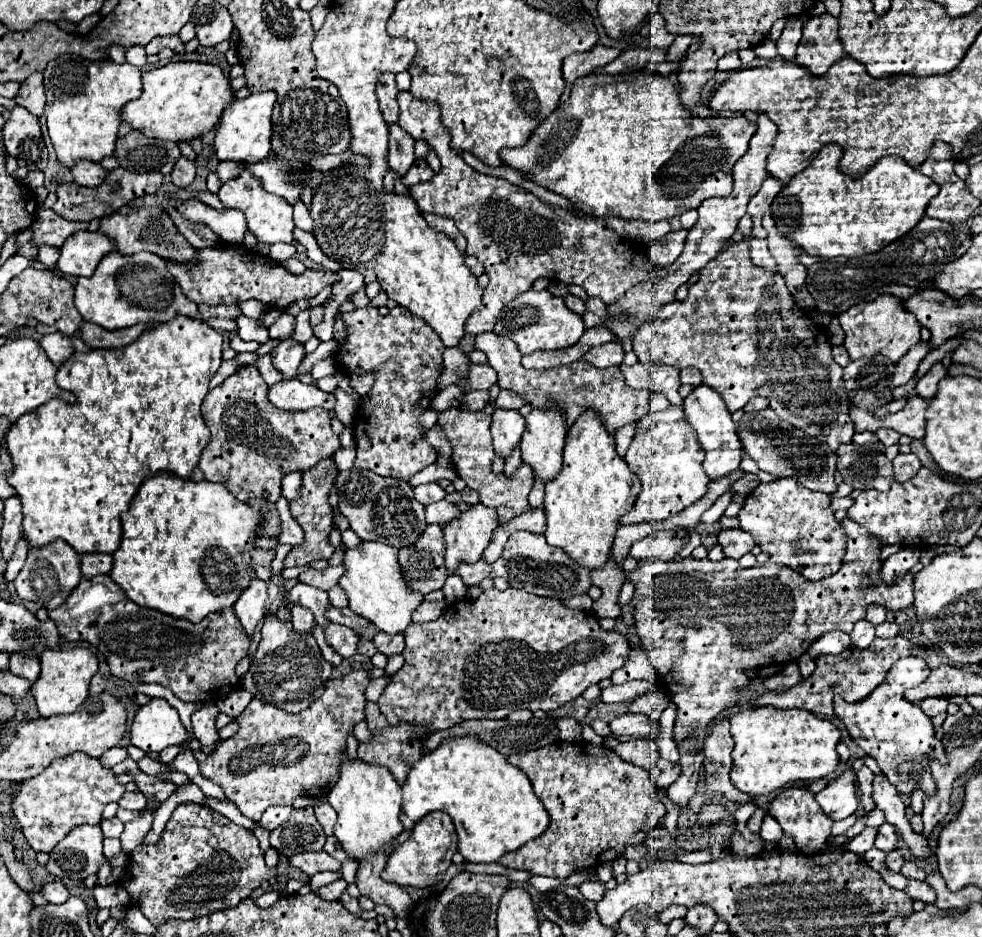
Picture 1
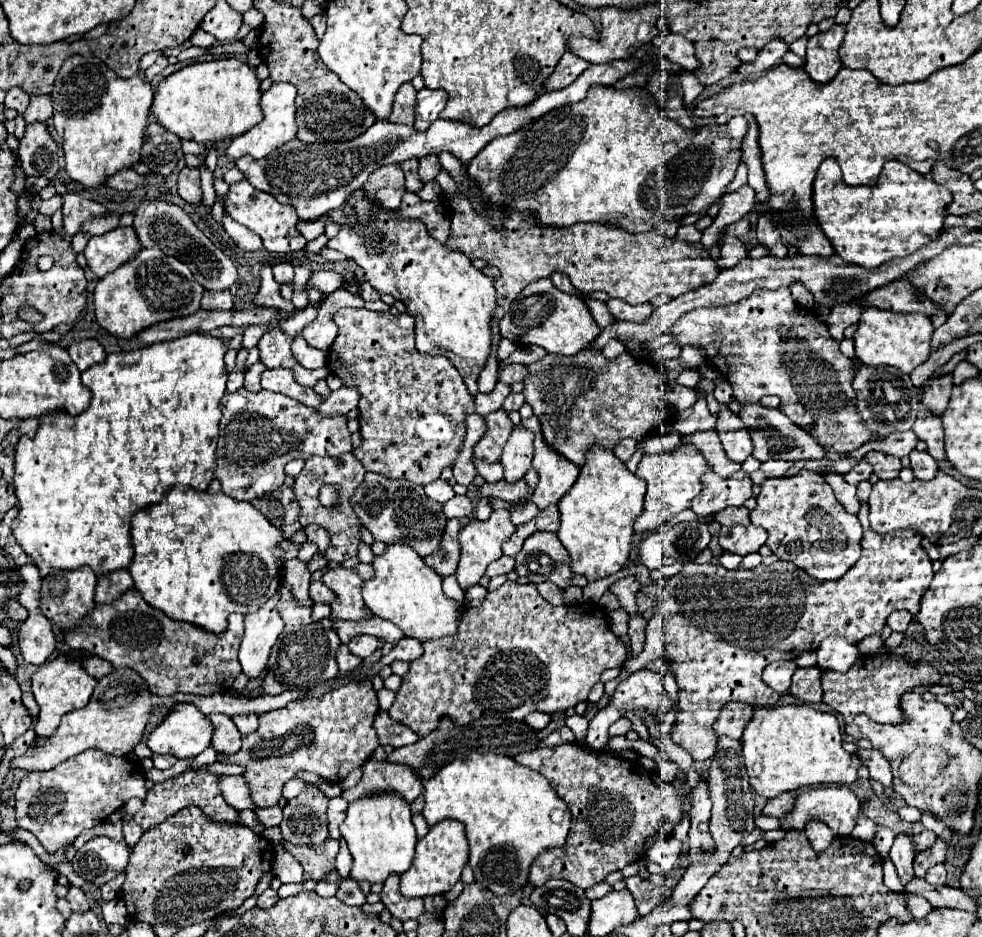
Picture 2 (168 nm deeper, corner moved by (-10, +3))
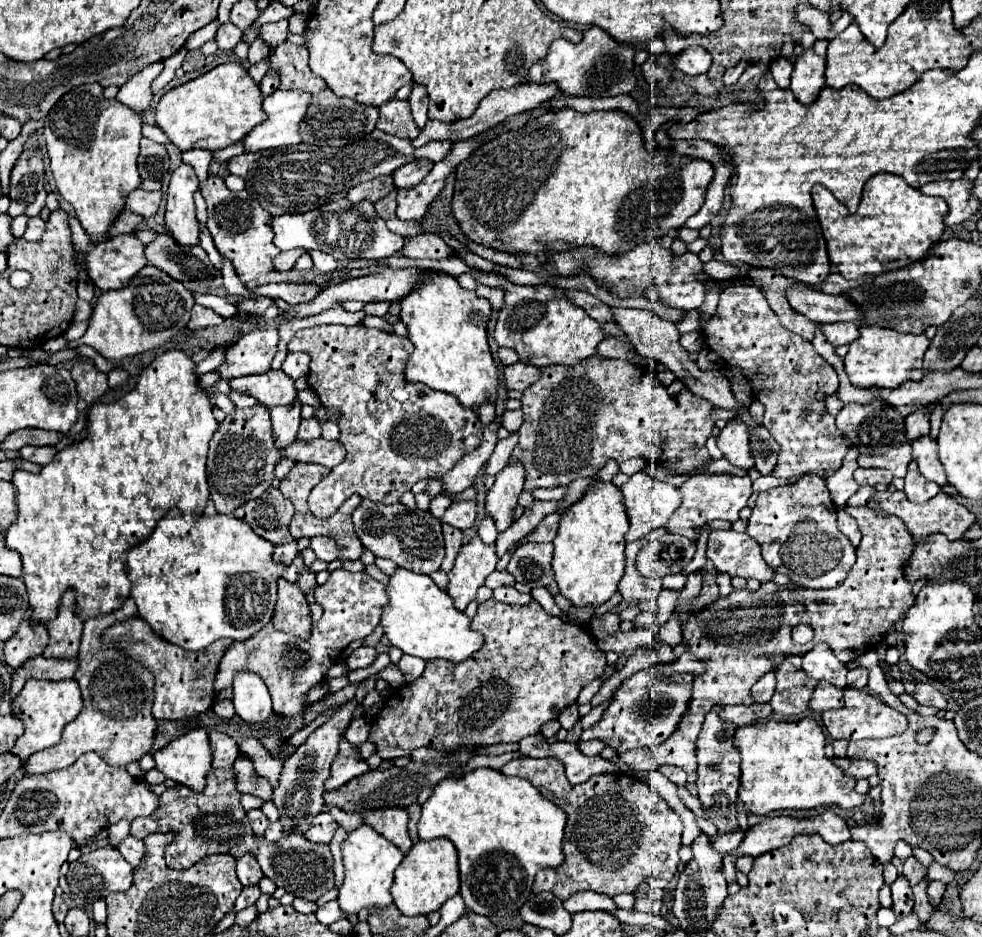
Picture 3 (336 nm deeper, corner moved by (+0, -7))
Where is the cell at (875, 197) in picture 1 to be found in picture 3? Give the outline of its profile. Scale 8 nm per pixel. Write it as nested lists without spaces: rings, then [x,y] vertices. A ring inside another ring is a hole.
[[[896,174],[872,176],[864,186],[856,214],[848,214],[848,208],[844,208],[844,204],[840,204],[832,192],[824,190],[822,186],[816,186],[812,196],[828,244],[830,264],[834,272],[848,280],[864,274],[882,274],[888,270],[906,268],[918,260],[924,260],[926,252],[942,236],[944,216],[948,212],[944,200],[922,194]]]

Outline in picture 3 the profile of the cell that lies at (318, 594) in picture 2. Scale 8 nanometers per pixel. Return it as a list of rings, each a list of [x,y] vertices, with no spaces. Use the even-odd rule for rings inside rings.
[[[304,568],[296,580],[296,584],[302,588],[302,592],[308,592],[310,588],[316,586],[316,574],[310,568]]]

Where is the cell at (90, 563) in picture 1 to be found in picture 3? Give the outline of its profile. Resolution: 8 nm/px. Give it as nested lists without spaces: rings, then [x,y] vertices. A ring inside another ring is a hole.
[[[128,598],[120,612],[112,612],[108,616],[100,616],[100,620],[88,620],[84,624],[78,670],[74,674],[74,680],[78,682],[84,698],[84,708],[74,724],[64,728],[60,744],[30,756],[28,764],[22,768],[26,774],[46,774],[52,770],[68,768],[86,752],[96,752],[110,766],[126,766],[130,762],[138,762],[144,754],[150,752],[158,728],[152,716],[154,676],[138,660],[132,660],[126,652],[116,648],[116,644],[102,642],[102,632],[106,628],[118,622],[126,622],[134,616],[138,616],[138,608],[134,600]]]

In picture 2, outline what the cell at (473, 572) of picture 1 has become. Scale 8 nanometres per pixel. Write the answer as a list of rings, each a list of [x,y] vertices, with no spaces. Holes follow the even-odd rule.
[[[502,556],[502,558],[494,560],[492,564],[488,564],[486,576],[488,576],[488,578],[494,578],[494,576],[498,576],[498,574],[508,574],[508,572],[512,572],[512,570],[514,570],[514,558]]]

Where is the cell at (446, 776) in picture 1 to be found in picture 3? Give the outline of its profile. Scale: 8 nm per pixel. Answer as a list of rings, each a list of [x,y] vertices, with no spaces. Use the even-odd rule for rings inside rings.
[[[478,768],[478,770],[474,770],[474,772],[462,774],[460,778],[458,778],[458,776],[448,776],[448,778],[444,778],[444,780],[440,780],[440,784],[434,788],[432,796],[430,796],[430,798],[424,802],[424,806],[422,806],[422,818],[420,818],[420,822],[418,822],[418,836],[420,836],[420,840],[448,838],[448,840],[456,846],[458,860],[460,860],[460,880],[462,880],[460,896],[464,898],[466,906],[468,906],[472,912],[482,914],[482,916],[510,916],[510,914],[518,912],[518,910],[524,906],[524,902],[530,898],[530,890],[532,890],[534,876],[536,876],[538,870],[562,866],[562,862],[564,862],[564,852],[562,852],[564,826],[566,826],[566,812],[564,812],[562,808],[558,808],[556,804],[552,804],[550,800],[546,800],[532,784],[528,784],[528,780],[524,780],[524,778],[510,778],[510,776],[504,776],[502,772],[492,770],[492,768]]]

